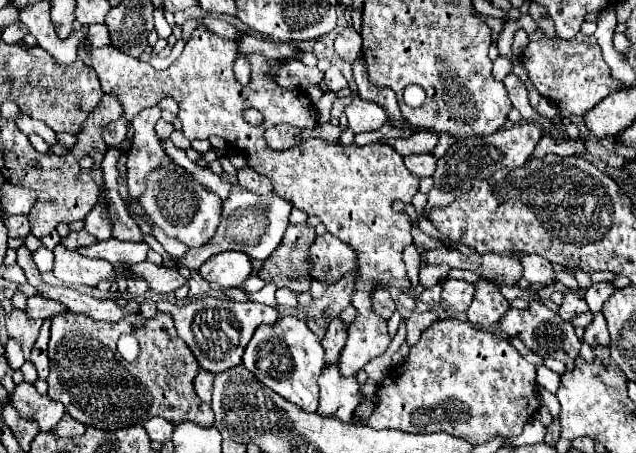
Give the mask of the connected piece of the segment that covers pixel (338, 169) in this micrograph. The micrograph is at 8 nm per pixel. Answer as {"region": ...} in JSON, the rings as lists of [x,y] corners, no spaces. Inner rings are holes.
{"region":[[[199,24],[177,62],[165,70],[155,70],[149,62],[129,58],[119,50],[111,50],[111,46],[93,50],[93,68],[101,80],[101,90],[119,98],[125,120],[131,122],[143,108],[159,104],[163,98],[175,98],[181,112],[183,132],[189,140],[217,134],[229,145],[235,145],[245,154],[249,168],[265,174],[271,180],[277,196],[289,198],[295,208],[305,210],[309,216],[315,212],[327,226],[327,232],[357,252],[359,266],[351,300],[357,316],[347,326],[347,342],[337,362],[343,376],[357,376],[357,372],[363,370],[371,358],[381,356],[391,342],[387,322],[373,312],[373,290],[381,284],[395,284],[399,290],[411,288],[407,268],[403,264],[403,248],[413,244],[411,222],[405,212],[395,212],[393,204],[411,204],[411,198],[419,188],[419,178],[411,176],[403,164],[403,158],[391,146],[379,142],[365,146],[343,146],[309,138],[305,144],[289,150],[271,150],[263,136],[269,126],[287,122],[297,128],[313,128],[317,124],[315,108],[303,90],[287,90],[277,86],[265,72],[269,60],[259,54],[249,54],[251,80],[245,86],[239,84],[233,74],[237,56],[237,42],[225,40]],[[247,108],[257,108],[263,114],[261,126],[253,128],[243,120],[243,110]]]}

